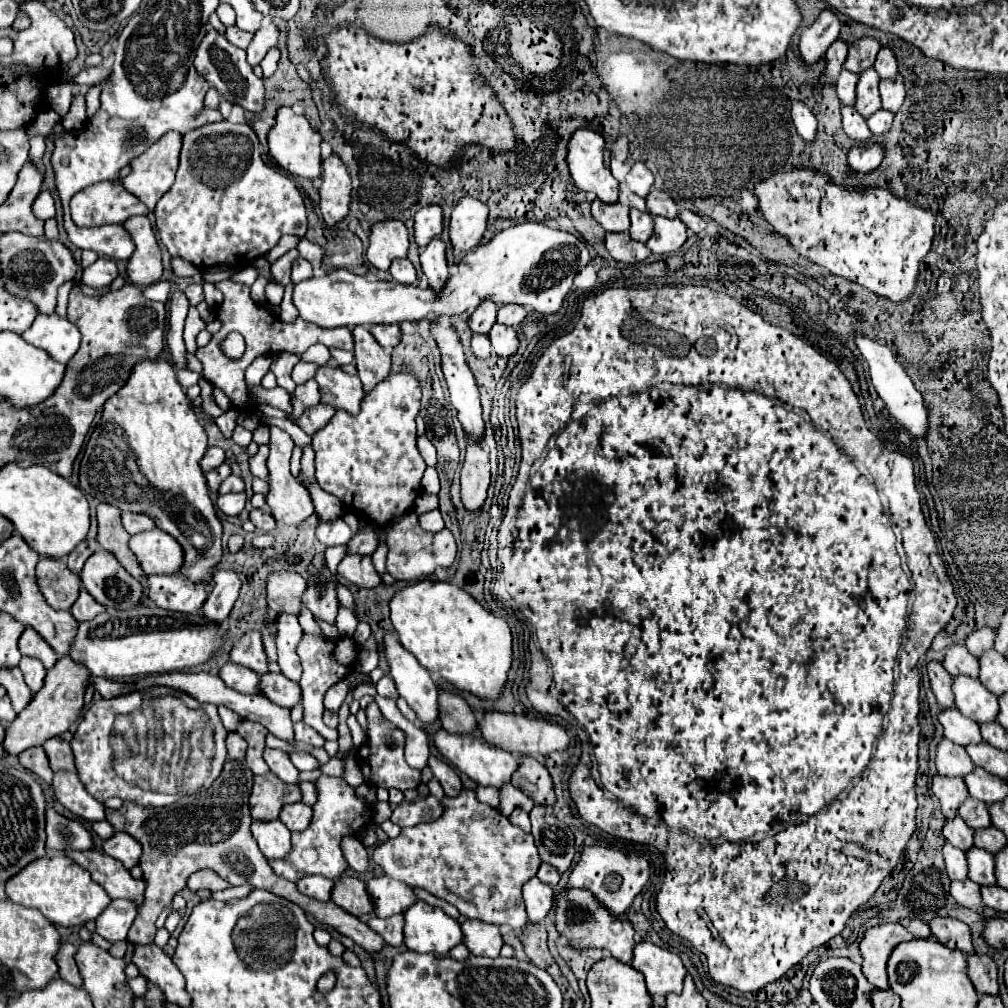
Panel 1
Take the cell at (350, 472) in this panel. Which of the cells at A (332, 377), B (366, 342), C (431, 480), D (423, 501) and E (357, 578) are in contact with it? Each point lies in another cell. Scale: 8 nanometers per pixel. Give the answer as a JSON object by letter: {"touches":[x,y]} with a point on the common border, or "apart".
{"A":{"touches":[352,414]},"B":{"touches":[378,384]},"C":{"touches":[422,478]},"D":{"touches":[415,499]},"E":{"touches":[358,554]}}

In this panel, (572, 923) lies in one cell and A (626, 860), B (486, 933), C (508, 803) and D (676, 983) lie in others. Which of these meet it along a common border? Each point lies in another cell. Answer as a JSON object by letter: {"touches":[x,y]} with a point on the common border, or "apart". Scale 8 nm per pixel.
{"A":{"touches":[597,900]},"B":"apart","C":"apart","D":{"touches":[632,953]}}

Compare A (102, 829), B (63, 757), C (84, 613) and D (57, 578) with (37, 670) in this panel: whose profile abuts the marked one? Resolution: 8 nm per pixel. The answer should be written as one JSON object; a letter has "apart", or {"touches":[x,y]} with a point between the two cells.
{"A":"apart","B":"apart","C":"apart","D":"apart"}

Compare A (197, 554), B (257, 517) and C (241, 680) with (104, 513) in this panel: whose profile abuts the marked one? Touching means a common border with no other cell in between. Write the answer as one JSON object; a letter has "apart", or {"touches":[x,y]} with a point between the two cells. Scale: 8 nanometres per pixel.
{"A":{"touches":[111,504]},"B":"apart","C":"apart"}

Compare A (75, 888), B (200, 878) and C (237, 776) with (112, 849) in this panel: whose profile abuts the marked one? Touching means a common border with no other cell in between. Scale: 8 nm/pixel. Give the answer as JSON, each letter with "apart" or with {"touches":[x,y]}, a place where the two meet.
{"A":"apart","B":"apart","C":{"touches":[134,839]}}

